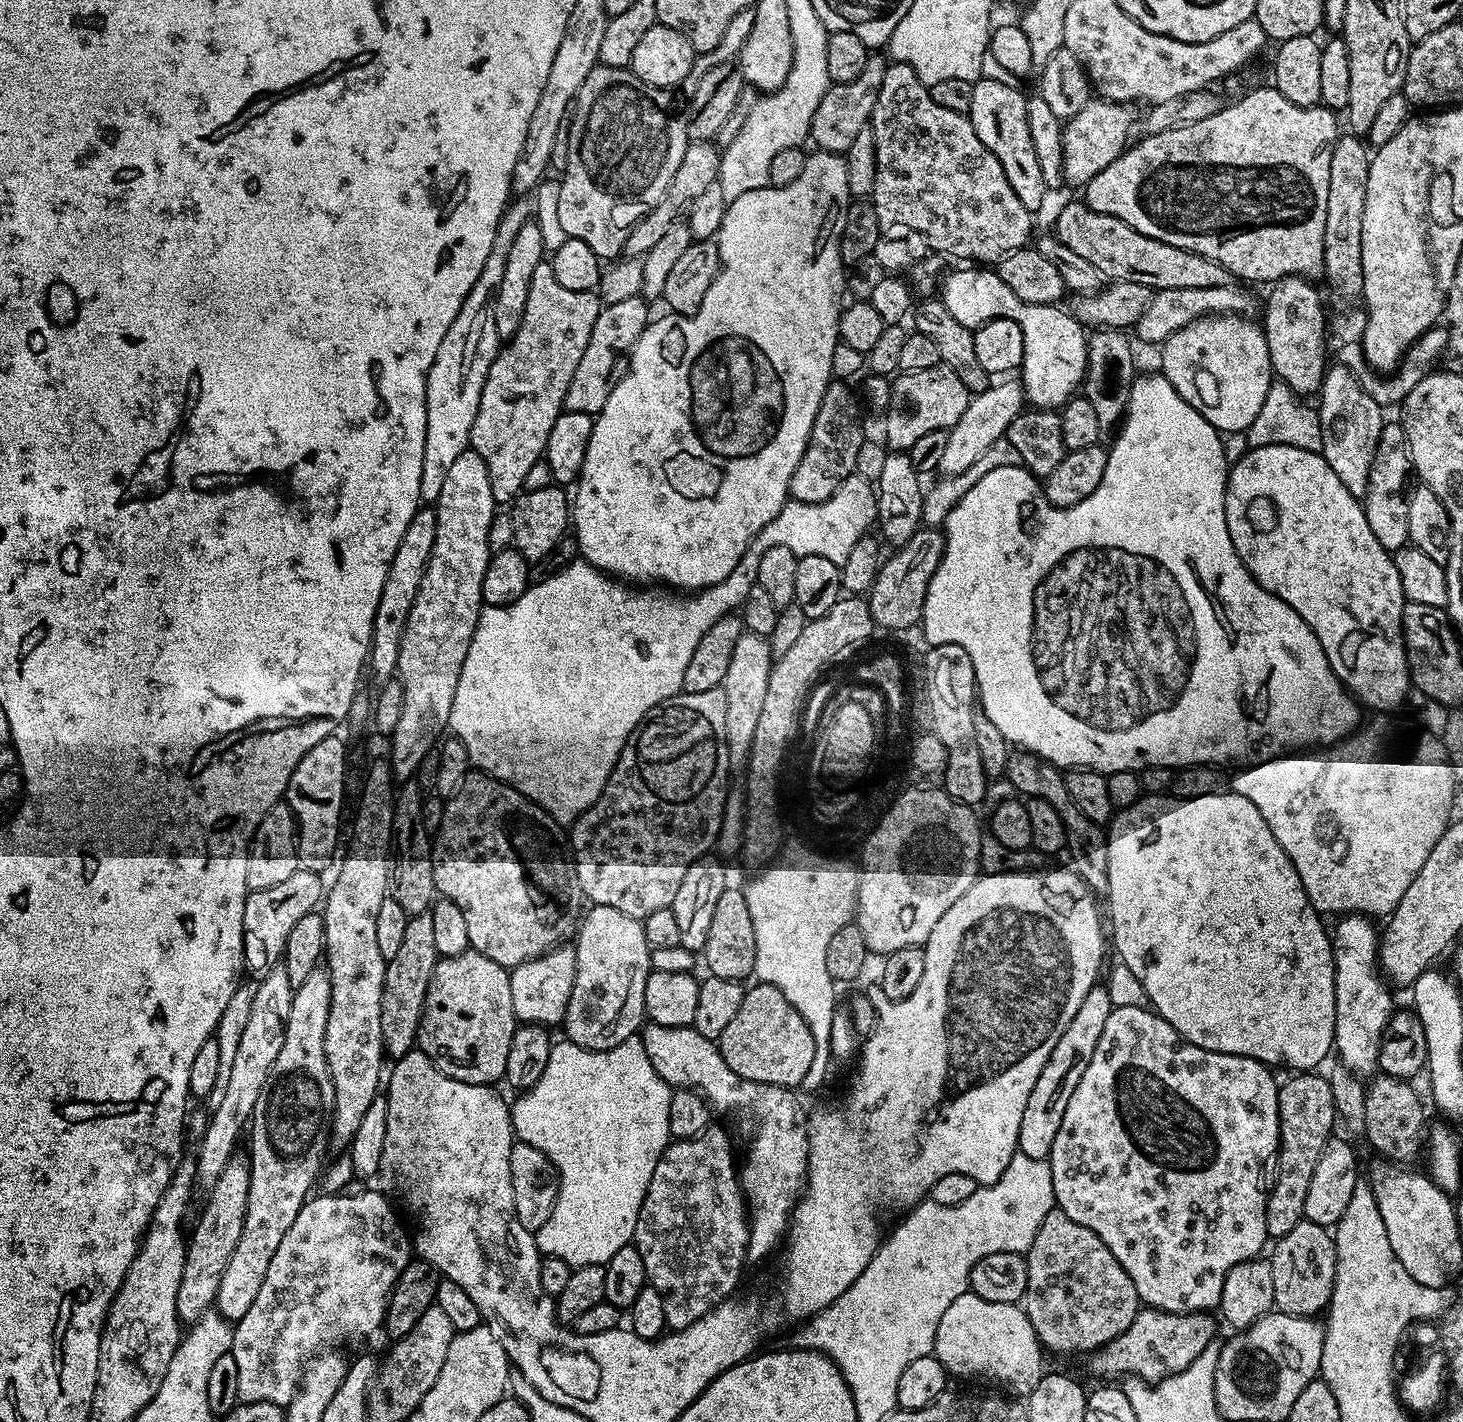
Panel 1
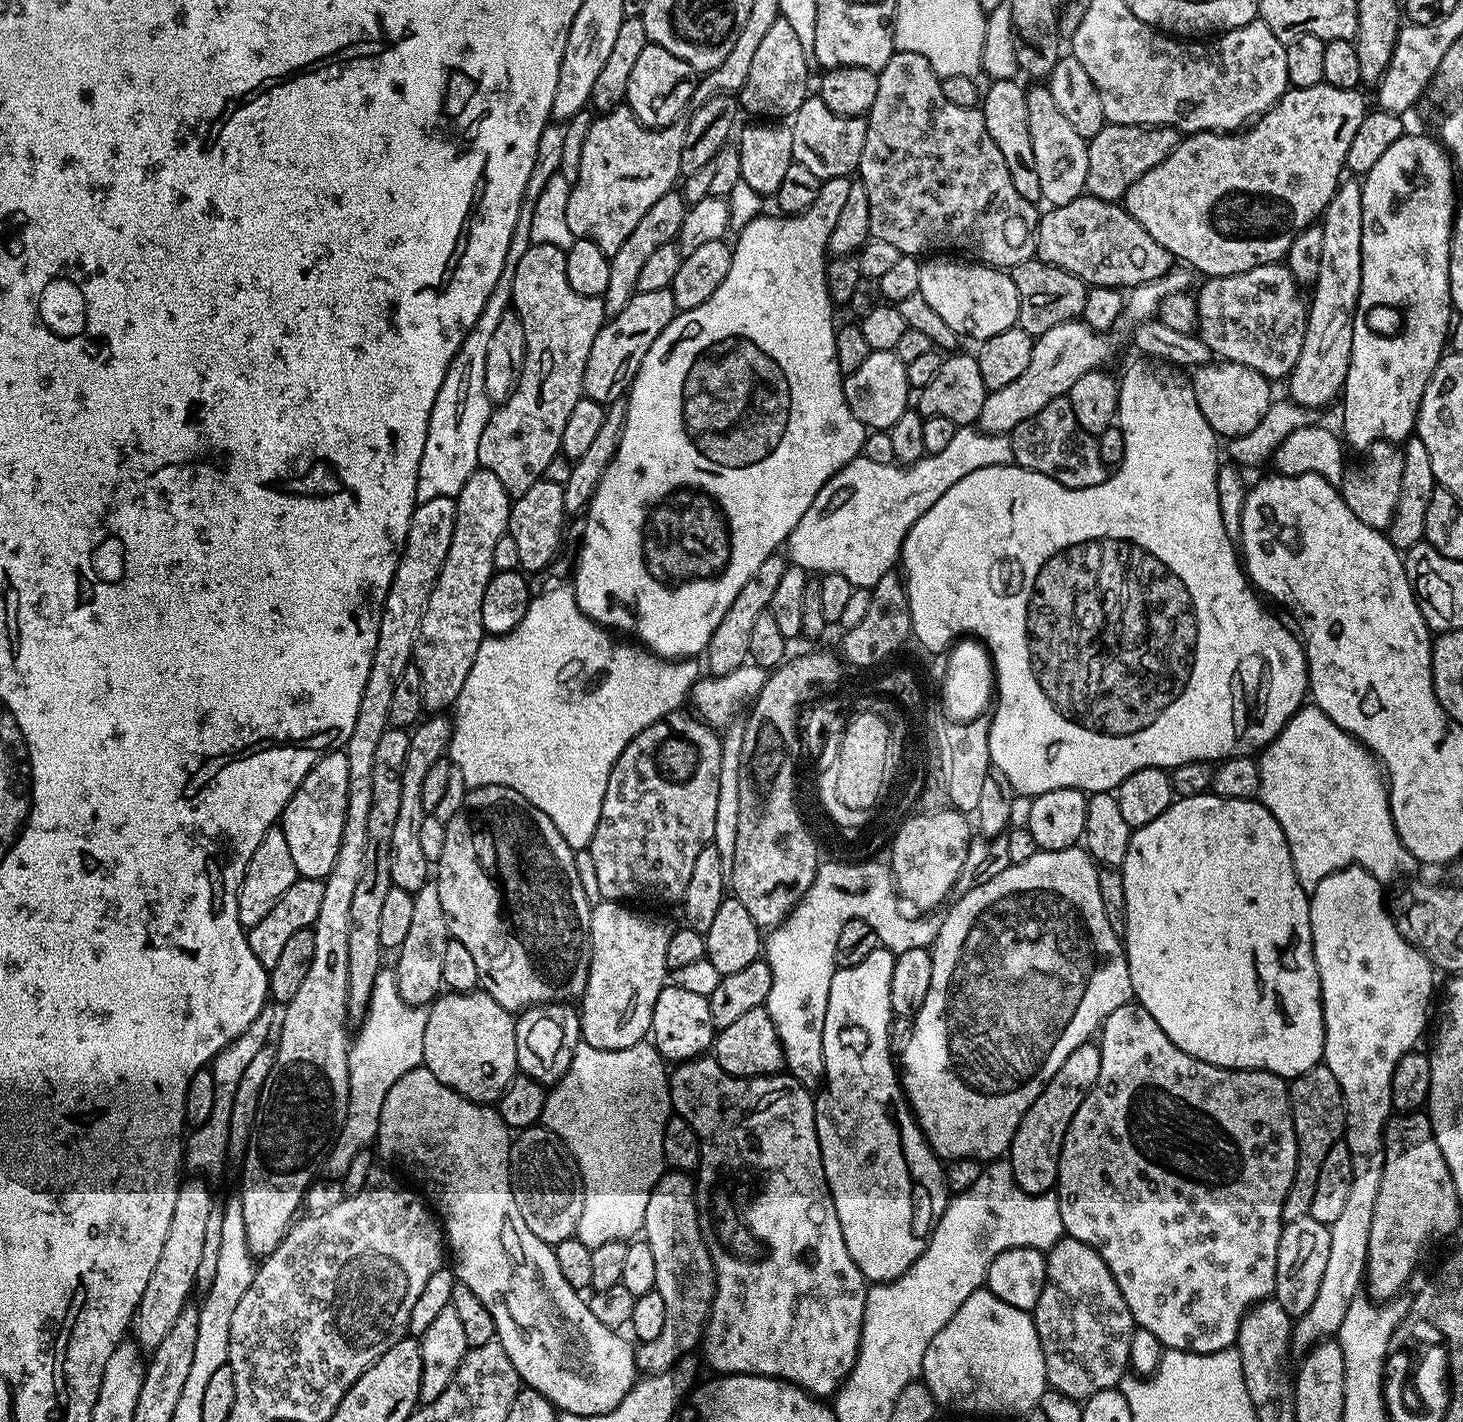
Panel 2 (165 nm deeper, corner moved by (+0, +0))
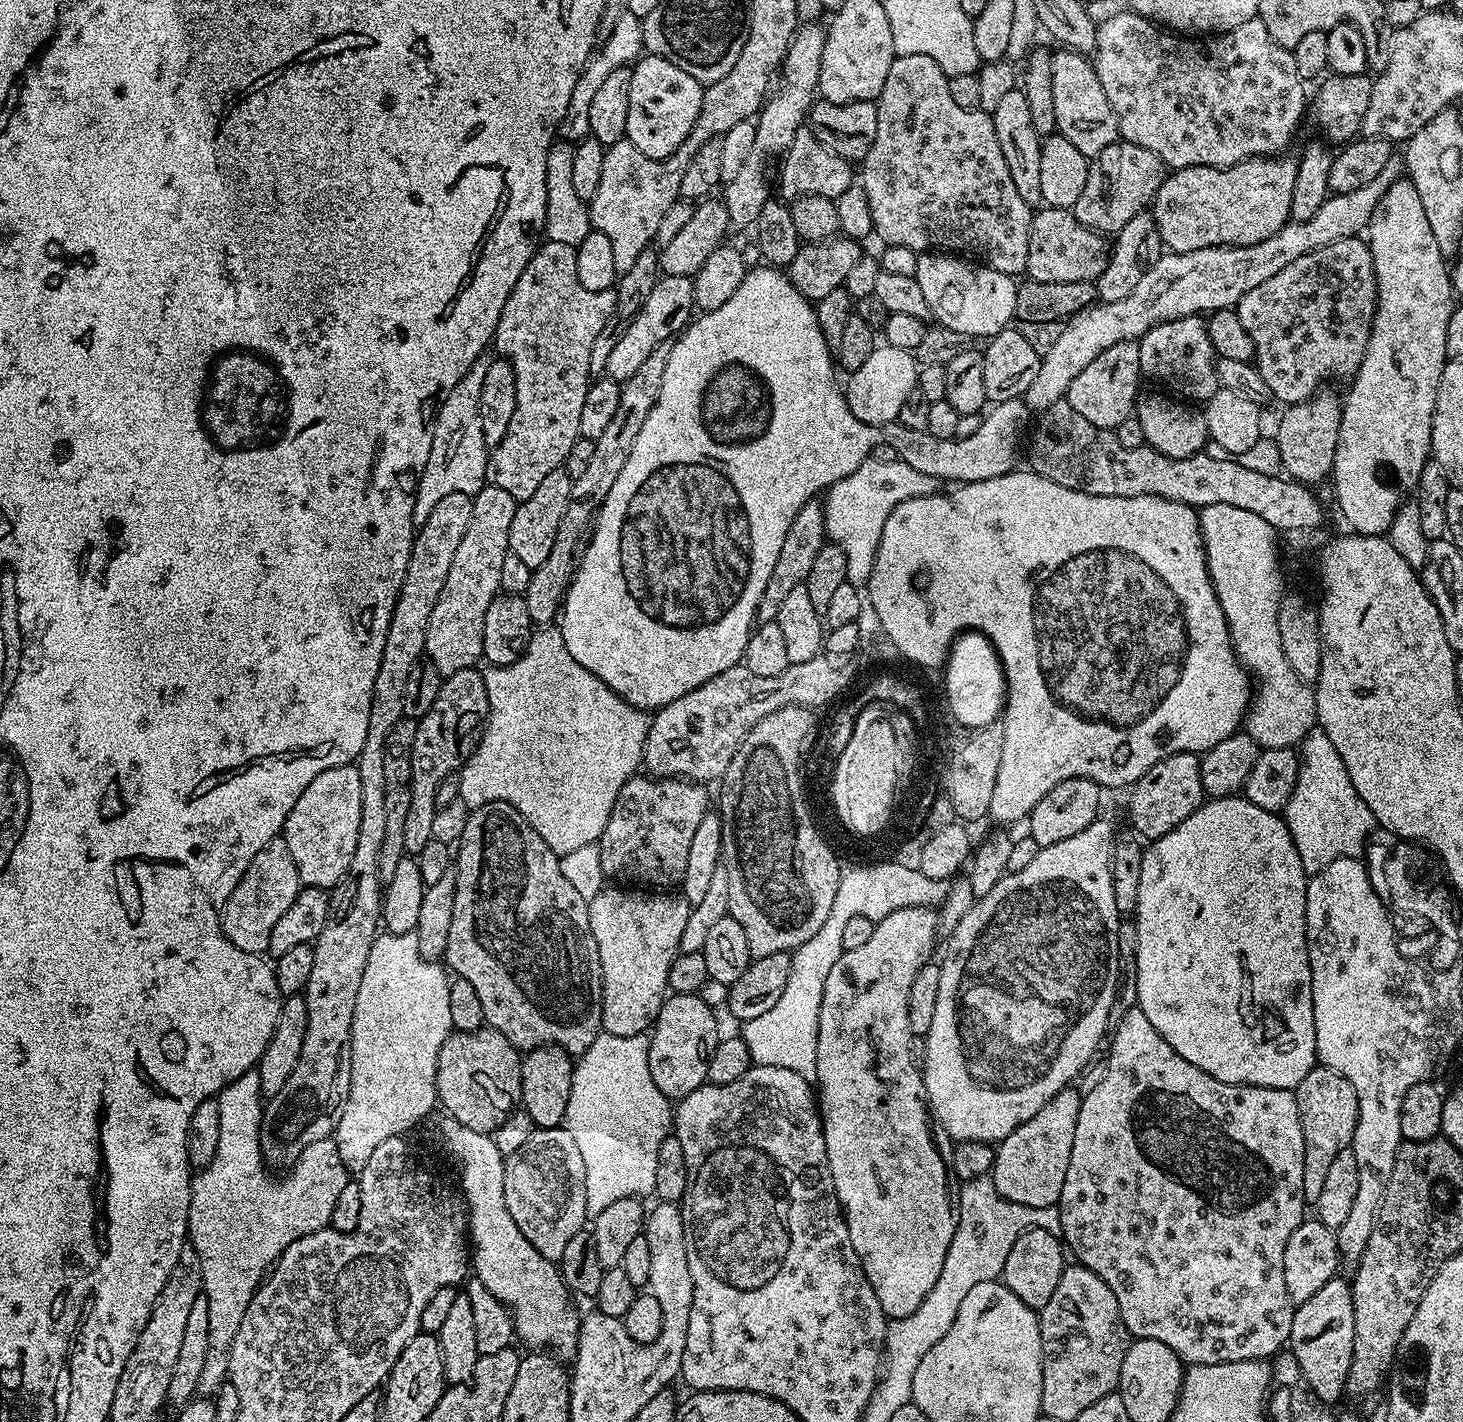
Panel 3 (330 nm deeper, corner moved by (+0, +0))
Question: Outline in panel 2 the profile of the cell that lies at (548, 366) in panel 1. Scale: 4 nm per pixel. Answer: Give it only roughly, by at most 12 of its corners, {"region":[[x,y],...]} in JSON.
{"region":[[565,249],[518,258],[511,307],[524,369],[478,438],[509,497],[561,455],[601,297],[566,278]]}

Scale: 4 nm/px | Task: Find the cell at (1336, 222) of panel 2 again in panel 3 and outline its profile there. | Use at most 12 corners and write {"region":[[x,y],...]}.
{"region":[[1327,390],[1283,409],[1274,439],[1283,471],[1332,475],[1342,400]]}

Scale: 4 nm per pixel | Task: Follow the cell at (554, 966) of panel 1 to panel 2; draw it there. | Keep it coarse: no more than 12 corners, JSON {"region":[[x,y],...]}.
{"region":[[535,1004],[515,1022],[517,1069],[557,1084],[582,1043],[579,1011]]}

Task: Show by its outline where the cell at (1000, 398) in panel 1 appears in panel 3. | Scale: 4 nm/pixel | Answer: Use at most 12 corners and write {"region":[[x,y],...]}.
{"region":[[1403,159],[1266,242],[1161,254],[1118,302],[1084,308],[1022,397],[1067,397],[1102,350],[1232,308],[1330,242],[1359,237]]}

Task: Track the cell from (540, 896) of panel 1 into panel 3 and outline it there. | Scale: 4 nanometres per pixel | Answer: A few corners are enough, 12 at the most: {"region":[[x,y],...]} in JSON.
{"region":[[471,809],[443,959],[517,1050],[602,1034],[588,901]]}

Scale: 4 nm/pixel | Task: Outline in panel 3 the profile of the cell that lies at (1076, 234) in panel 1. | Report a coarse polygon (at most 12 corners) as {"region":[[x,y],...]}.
{"region":[[1069,209],[1033,215],[1027,279],[1095,282],[1105,237]]}

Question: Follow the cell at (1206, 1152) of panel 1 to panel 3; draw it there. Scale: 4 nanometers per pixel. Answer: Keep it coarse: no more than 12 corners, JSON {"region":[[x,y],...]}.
{"region":[[1131,1008],[1063,1243],[1133,1337],[1268,1360],[1306,1218],[1295,1091]]}

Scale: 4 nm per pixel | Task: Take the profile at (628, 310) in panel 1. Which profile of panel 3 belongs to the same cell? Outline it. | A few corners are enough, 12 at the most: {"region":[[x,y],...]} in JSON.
{"region":[[661,275],[604,367],[626,381],[688,327],[693,277]]}

